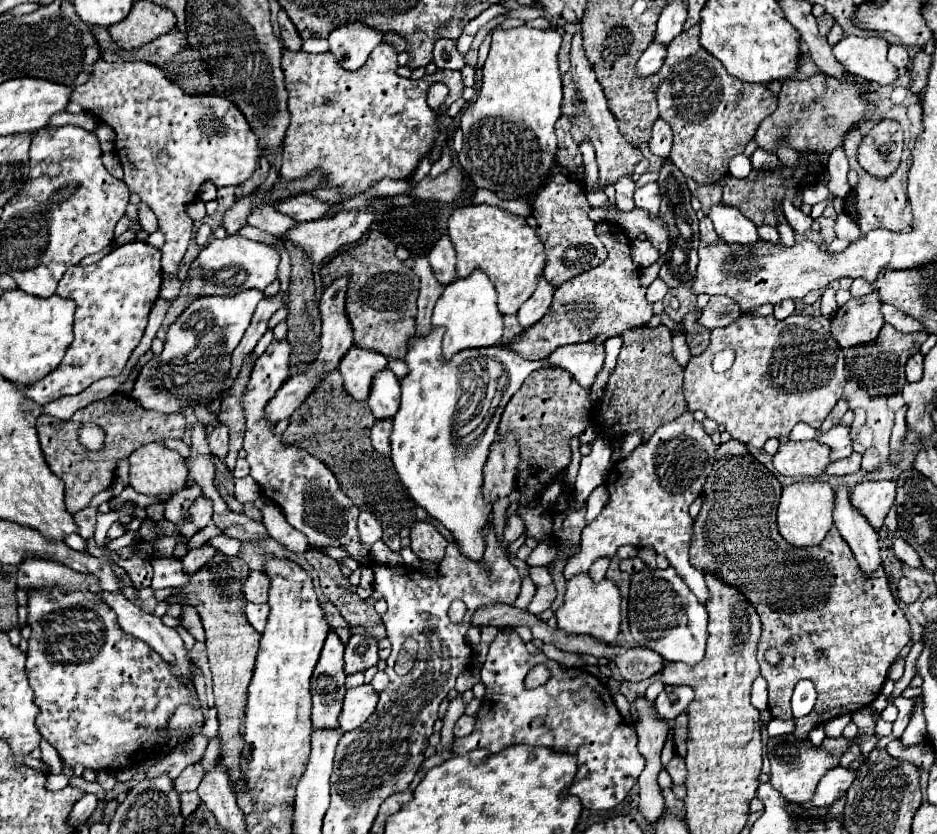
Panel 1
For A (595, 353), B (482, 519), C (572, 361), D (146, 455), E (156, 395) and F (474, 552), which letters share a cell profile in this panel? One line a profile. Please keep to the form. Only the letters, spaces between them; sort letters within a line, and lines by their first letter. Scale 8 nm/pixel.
A C
B F
D
E

